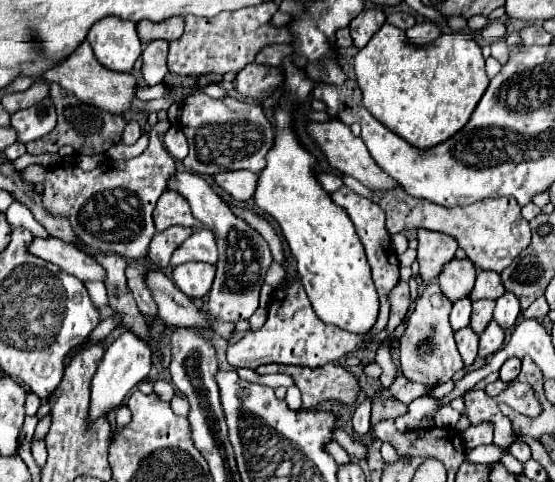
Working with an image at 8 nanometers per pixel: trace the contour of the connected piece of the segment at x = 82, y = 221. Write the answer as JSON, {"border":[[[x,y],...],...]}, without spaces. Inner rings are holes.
{"border":[[[157,123],[151,131],[149,131],[149,147],[135,159],[127,159],[127,161],[103,161],[101,167],[93,169],[93,171],[83,171],[79,165],[71,163],[71,165],[57,165],[57,167],[45,167],[45,165],[29,165],[23,171],[19,171],[19,177],[23,179],[23,183],[27,185],[43,185],[43,193],[41,193],[41,201],[43,207],[49,215],[55,217],[67,217],[77,239],[89,247],[91,251],[99,253],[115,253],[125,257],[127,261],[139,261],[147,257],[147,249],[149,249],[149,241],[155,235],[155,225],[149,223],[149,217],[155,209],[157,199],[163,195],[163,191],[167,191],[167,181],[173,177],[173,173],[177,171],[173,157],[167,153],[167,149],[163,147],[161,139],[157,137],[159,133],[167,131],[167,123]]]}

